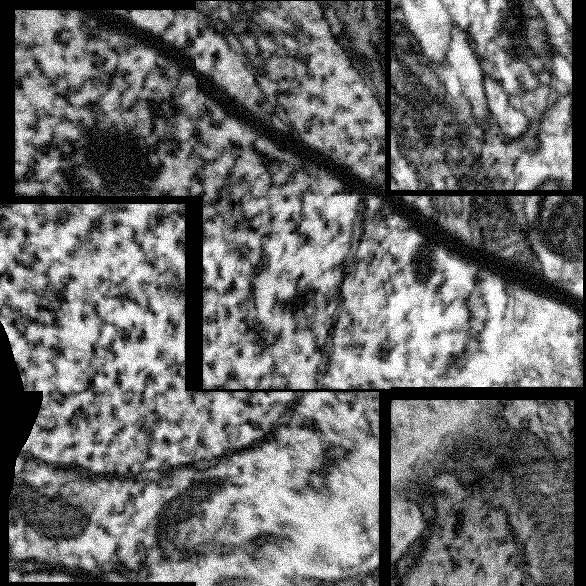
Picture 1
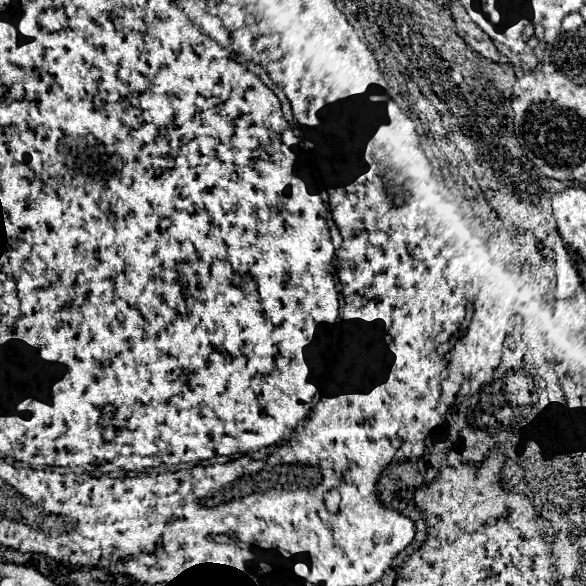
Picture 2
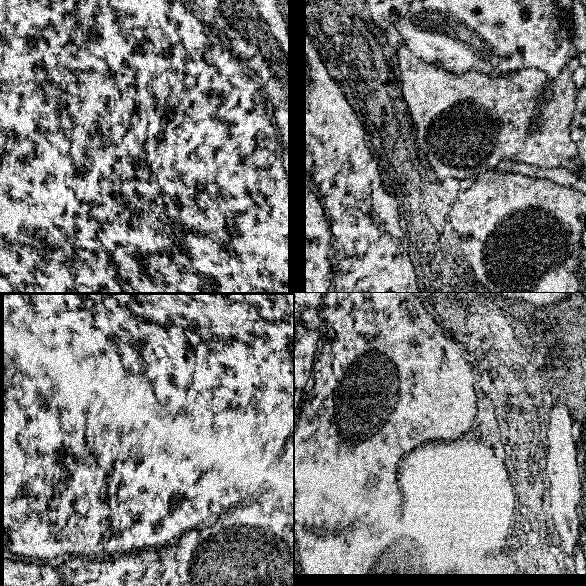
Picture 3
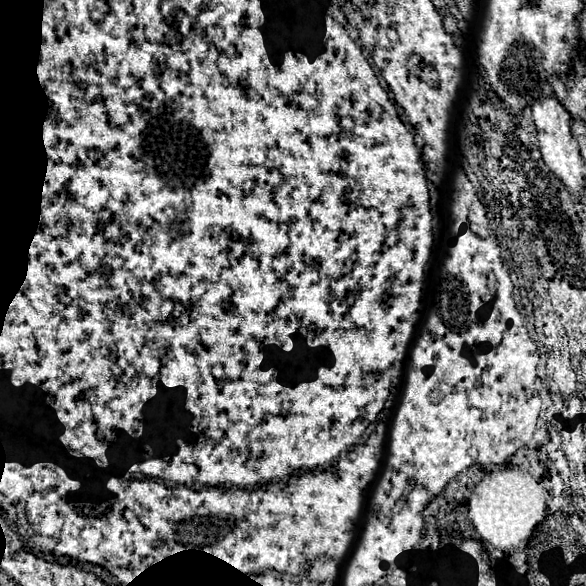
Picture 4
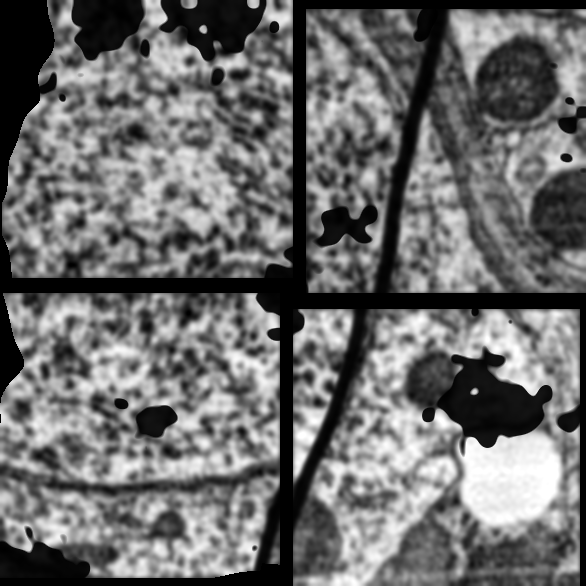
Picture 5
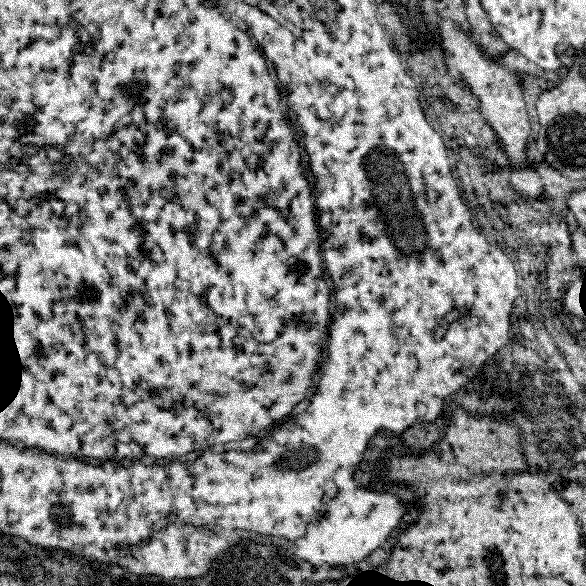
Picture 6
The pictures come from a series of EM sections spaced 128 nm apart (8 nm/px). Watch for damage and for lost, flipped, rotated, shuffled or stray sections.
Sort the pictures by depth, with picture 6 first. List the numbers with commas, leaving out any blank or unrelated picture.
6, 2, 1, 4, 5, 3

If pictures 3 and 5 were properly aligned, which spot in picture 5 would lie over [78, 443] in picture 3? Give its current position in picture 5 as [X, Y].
[107, 400]

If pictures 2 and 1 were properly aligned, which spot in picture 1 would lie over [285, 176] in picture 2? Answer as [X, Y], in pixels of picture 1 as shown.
[308, 174]

